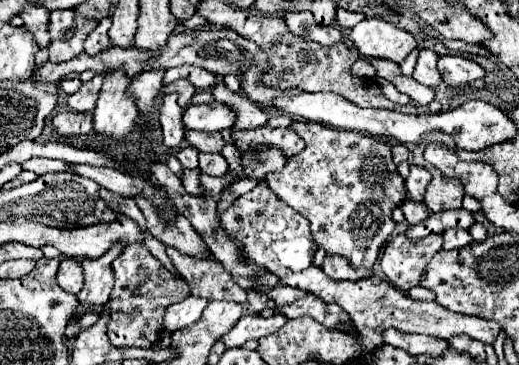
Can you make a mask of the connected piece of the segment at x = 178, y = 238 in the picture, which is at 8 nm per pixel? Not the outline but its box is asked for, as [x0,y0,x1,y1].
[135,197,211,259]

